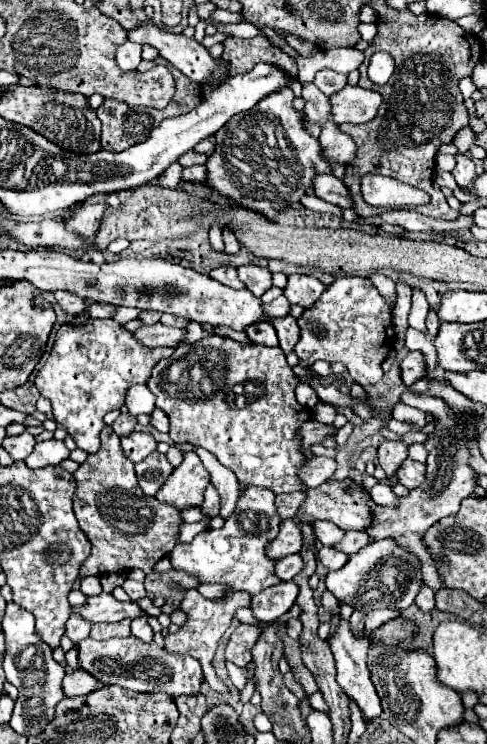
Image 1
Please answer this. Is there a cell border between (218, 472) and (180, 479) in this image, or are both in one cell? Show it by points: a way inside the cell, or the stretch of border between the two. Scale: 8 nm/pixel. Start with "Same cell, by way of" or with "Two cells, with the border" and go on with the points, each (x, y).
Two cells, with the border (194, 450), (196, 452), (196, 455), (198, 455), (198, 457), (202, 460), (204, 467), (208, 470), (208, 473), (210, 474), (211, 484)

